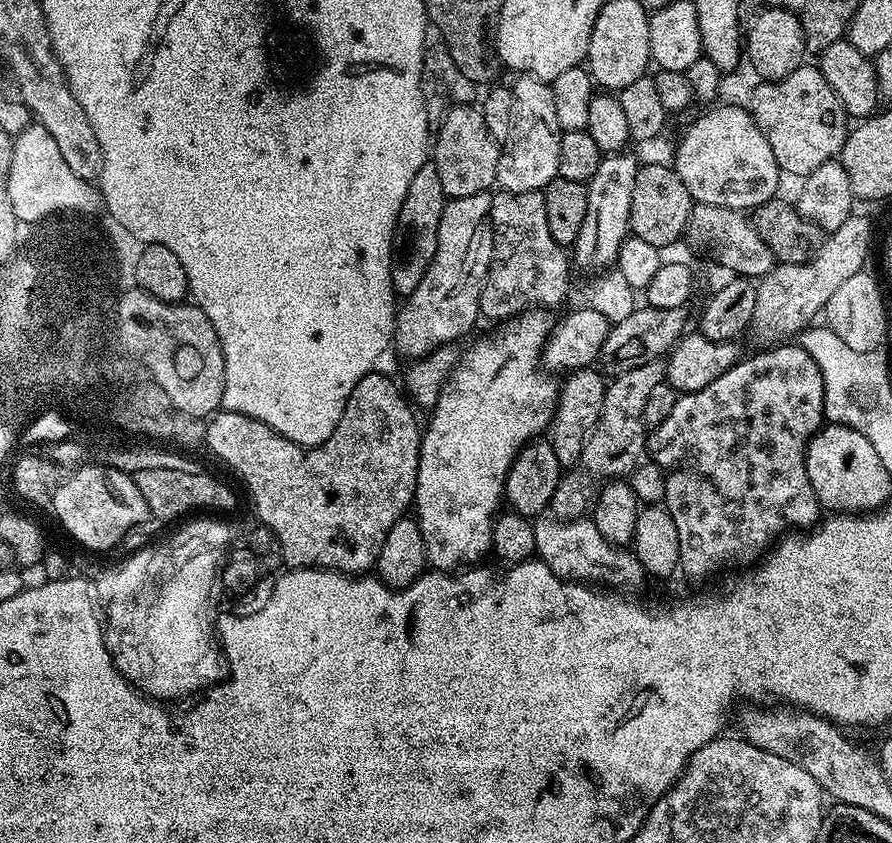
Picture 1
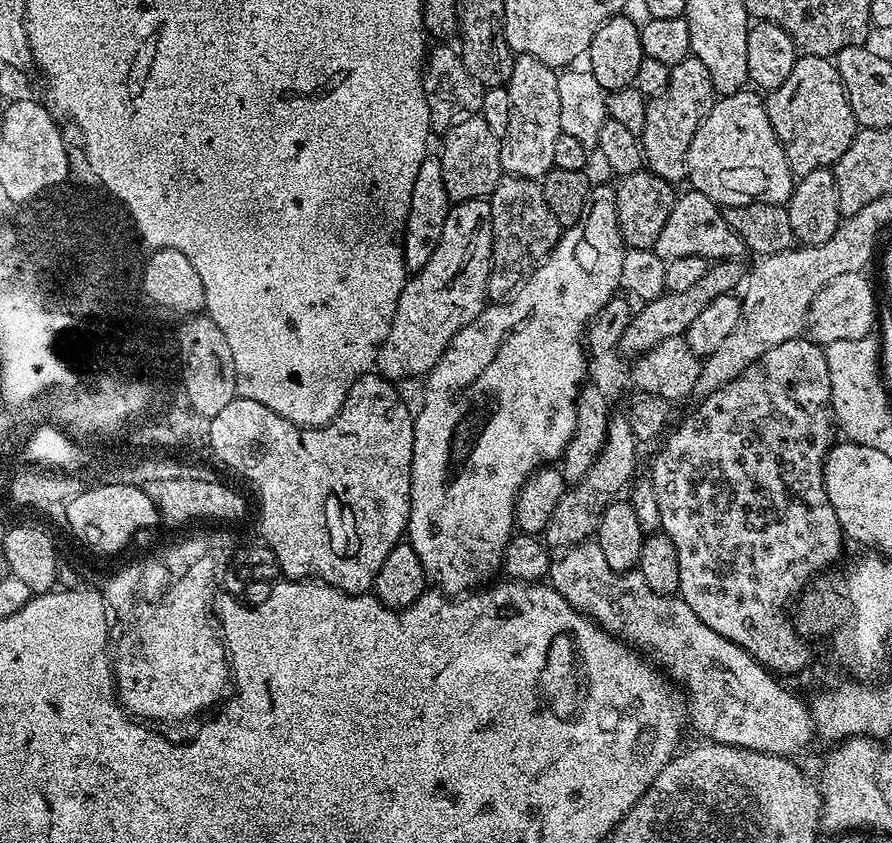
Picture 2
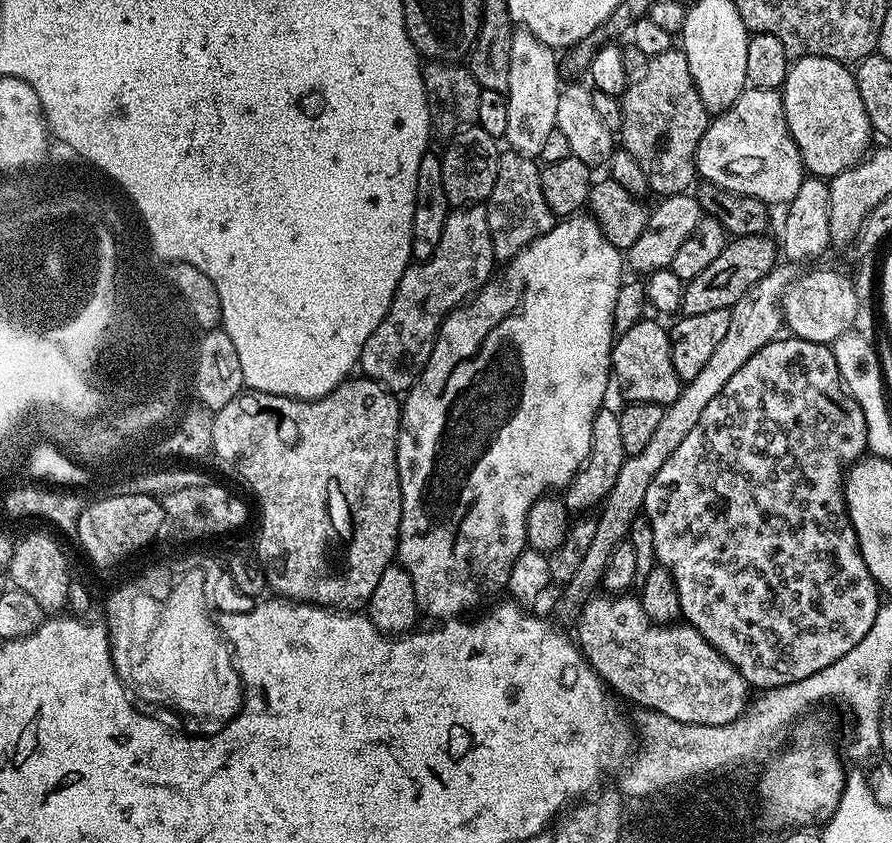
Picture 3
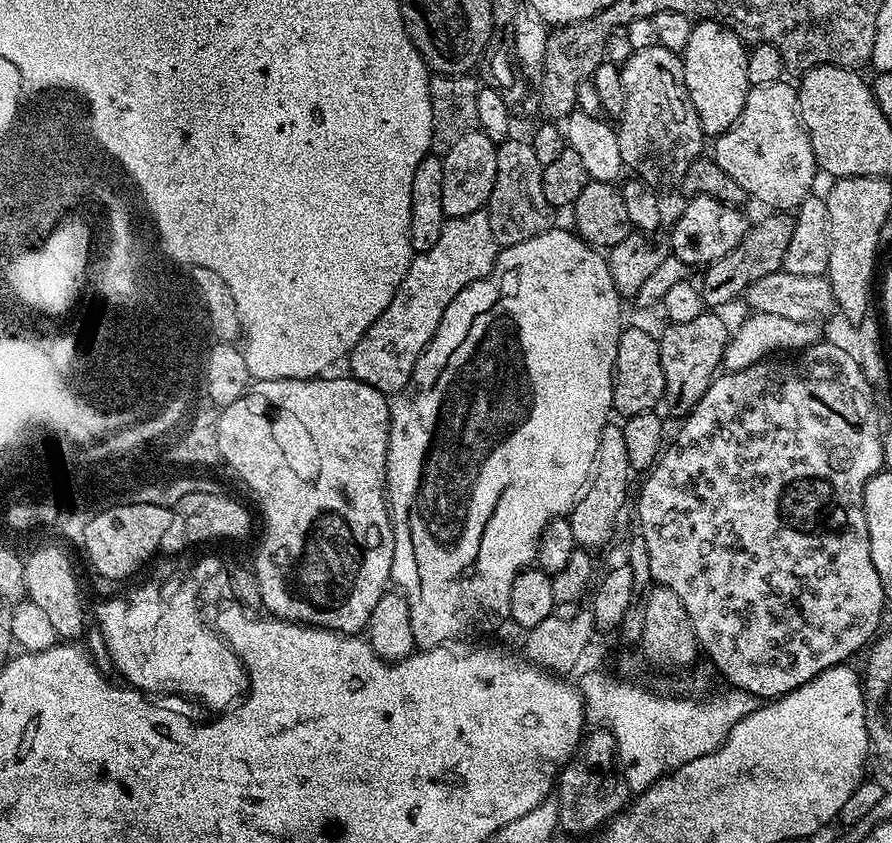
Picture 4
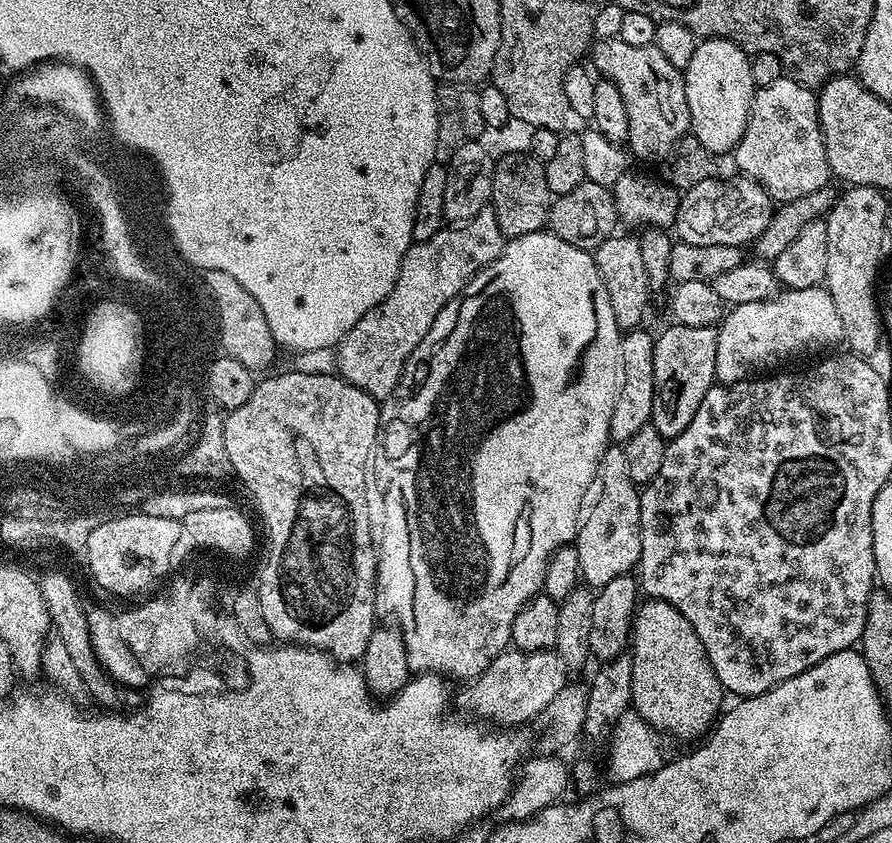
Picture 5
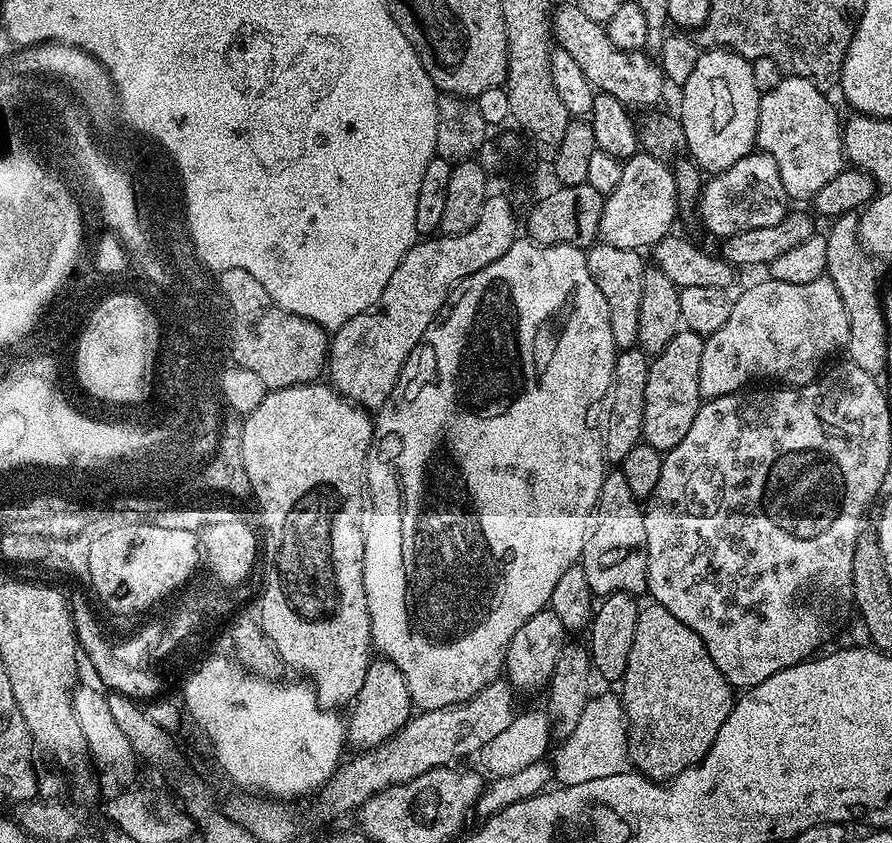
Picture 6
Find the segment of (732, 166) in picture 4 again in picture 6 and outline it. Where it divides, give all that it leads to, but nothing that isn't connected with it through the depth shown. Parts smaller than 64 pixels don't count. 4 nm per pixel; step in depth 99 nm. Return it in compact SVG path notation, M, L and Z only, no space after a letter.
M784 76L774 90L763 93L758 110L756 148L767 152L778 162L778 174L782 174L782 186L789 201L811 201L812 195L830 178L846 167L842 116L827 100L825 93L814 82L797 76Z

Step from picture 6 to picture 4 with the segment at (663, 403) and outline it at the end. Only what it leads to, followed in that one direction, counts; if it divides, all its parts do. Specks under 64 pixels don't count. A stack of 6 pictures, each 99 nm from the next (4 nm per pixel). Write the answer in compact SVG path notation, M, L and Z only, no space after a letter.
M706 310L690 322L669 323L664 333L659 333L662 374L666 378L663 403L677 418L683 418L706 394L721 371L724 351L730 339L730 327L716 310Z

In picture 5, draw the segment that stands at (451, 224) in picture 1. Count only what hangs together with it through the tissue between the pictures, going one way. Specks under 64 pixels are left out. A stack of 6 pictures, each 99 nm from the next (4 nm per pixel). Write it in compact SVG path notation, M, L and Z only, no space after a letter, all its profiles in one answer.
M489 206L478 210L472 220L459 226L445 226L438 234L434 234L434 238L411 244L402 258L394 290L390 290L390 294L382 303L374 306L374 310L362 314L362 318L358 318L358 322L354 322L354 326L341 338L340 343L335 345L335 371L354 386L358 386L358 390L366 390L366 394L370 394L377 402L386 399L394 390L394 386L398 386L410 354L414 354L418 342L426 338L430 326L434 326L434 318L438 318L446 302L458 296L487 264L496 261L502 254L505 243L506 237L498 226L498 218L494 218L494 210Z

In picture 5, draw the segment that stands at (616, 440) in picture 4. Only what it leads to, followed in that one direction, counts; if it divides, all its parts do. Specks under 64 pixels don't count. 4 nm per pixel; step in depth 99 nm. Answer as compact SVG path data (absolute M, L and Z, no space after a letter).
M609 446L604 452L598 473L599 488L600 497L593 508L591 505L587 509L574 541L583 583L596 590L614 578L629 575L639 565L642 554L641 489L630 478L630 466L623 447Z

